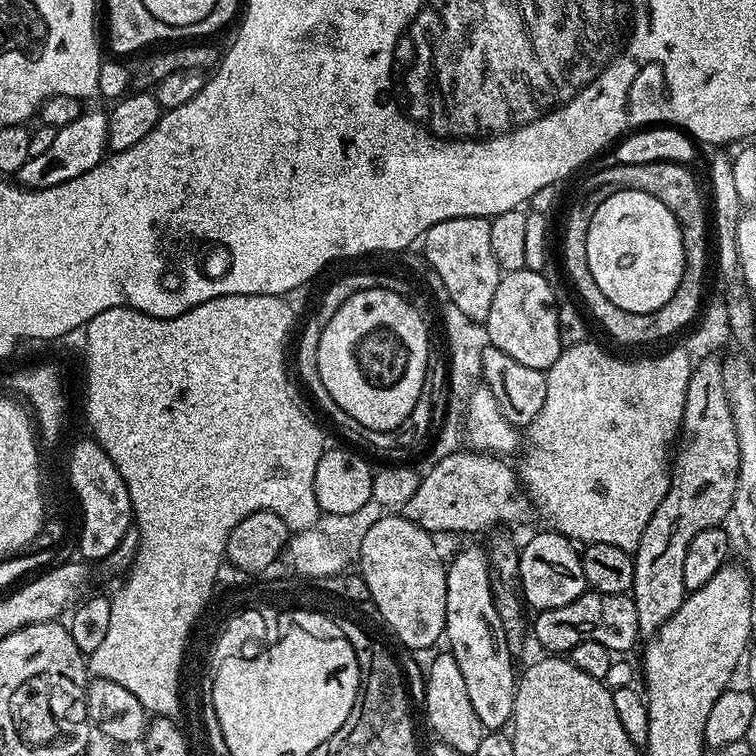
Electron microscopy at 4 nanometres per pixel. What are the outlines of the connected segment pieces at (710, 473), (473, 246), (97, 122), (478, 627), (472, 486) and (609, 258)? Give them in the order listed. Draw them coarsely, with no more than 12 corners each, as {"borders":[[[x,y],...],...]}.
{"borders":[[[719,359],[686,390],[666,498],[634,553],[640,635],[682,606],[694,534],[723,525],[739,470]],[[491,219],[430,226],[422,253],[466,318],[487,321],[501,270]],[[81,111],[16,173],[49,189],[105,159],[108,118]],[[483,547],[447,569],[447,651],[478,722],[512,719],[518,672]],[[457,450],[402,514],[422,530],[528,524],[534,504],[496,454]],[[621,187],[598,205],[587,261],[614,305],[646,314],[682,278],[680,224]]]}

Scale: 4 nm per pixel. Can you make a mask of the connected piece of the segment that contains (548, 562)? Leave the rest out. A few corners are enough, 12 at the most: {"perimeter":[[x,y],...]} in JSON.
{"perimeter":[[555,530],[519,549],[532,610],[586,591],[577,545]]}

